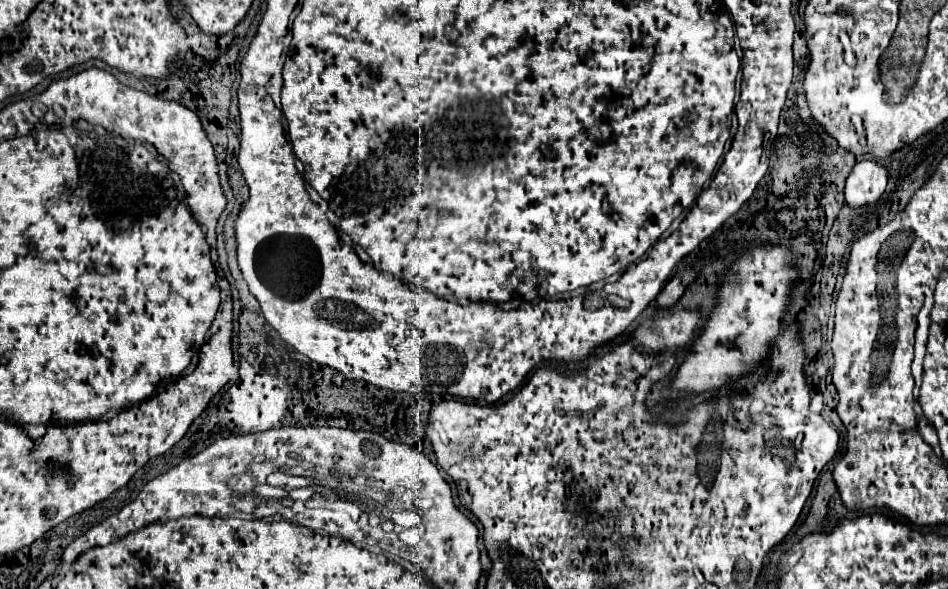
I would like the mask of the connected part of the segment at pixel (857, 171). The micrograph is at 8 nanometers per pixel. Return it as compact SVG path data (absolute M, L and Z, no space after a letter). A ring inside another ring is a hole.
M859 161L845 185L845 203L851 209L875 205L887 185L887 169L877 161Z

